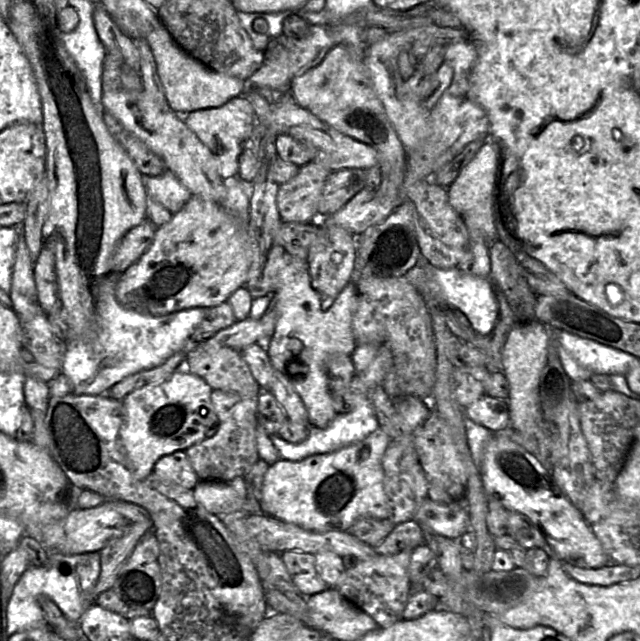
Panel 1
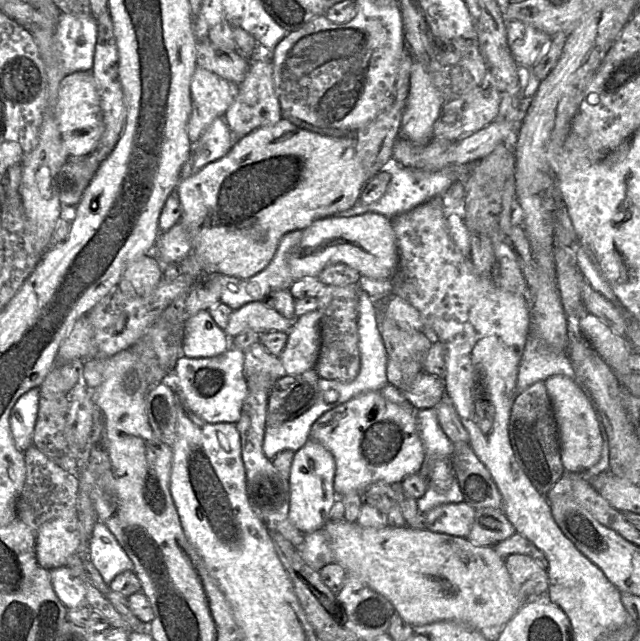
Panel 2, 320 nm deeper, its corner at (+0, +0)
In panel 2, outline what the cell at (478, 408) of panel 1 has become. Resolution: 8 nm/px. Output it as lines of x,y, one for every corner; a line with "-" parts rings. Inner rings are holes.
423,371
401,393
416,410
420,410
437,406
446,394
446,387
443,378

